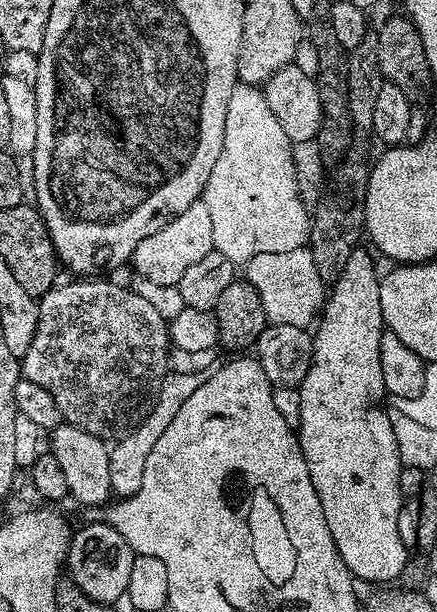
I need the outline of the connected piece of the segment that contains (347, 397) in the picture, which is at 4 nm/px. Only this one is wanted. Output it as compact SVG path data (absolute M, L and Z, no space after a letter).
M355 248L352 258L348 258L344 270L338 276L337 285L329 289L324 301L316 324L318 333L315 331L312 336L310 368L302 383L297 386L302 421L296 431L304 462L308 462L312 486L316 486L316 494L322 503L324 522L328 522L332 542L336 542L336 550L344 566L348 566L355 581L367 580L374 584L370 586L386 586L397 581L408 559L398 529L402 509L400 474L403 465L389 421L388 408L384 403L387 390L380 366L380 338L384 331L378 285L380 272L374 269L374 260L364 248Z

